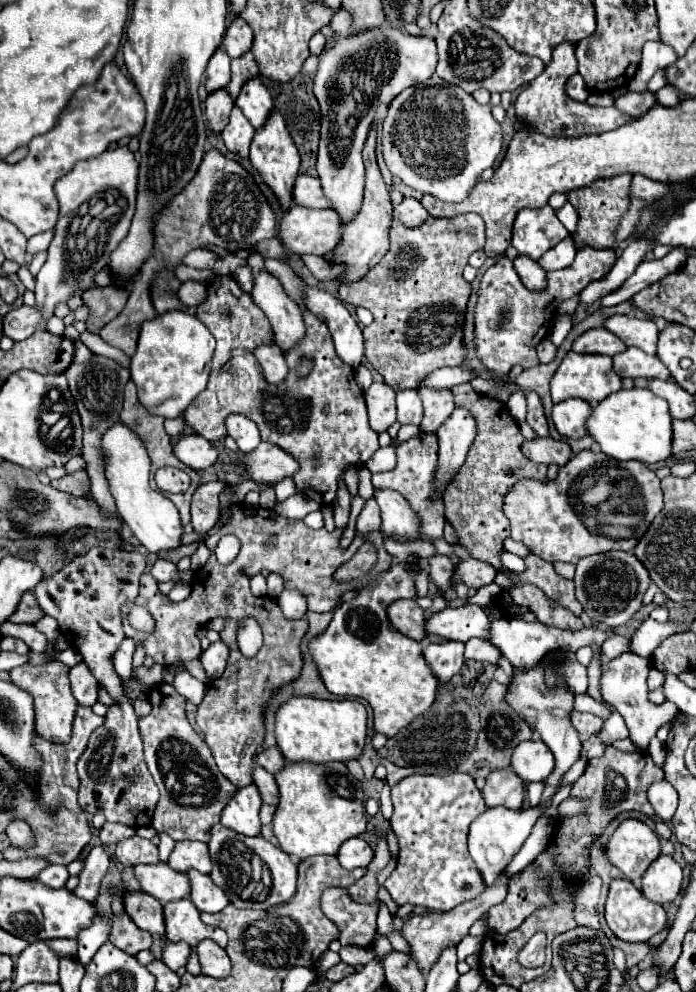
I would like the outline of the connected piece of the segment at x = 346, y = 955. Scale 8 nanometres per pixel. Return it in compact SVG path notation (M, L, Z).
M342 946L340 958L350 966L364 966L374 958L374 950L354 950L354 946Z

